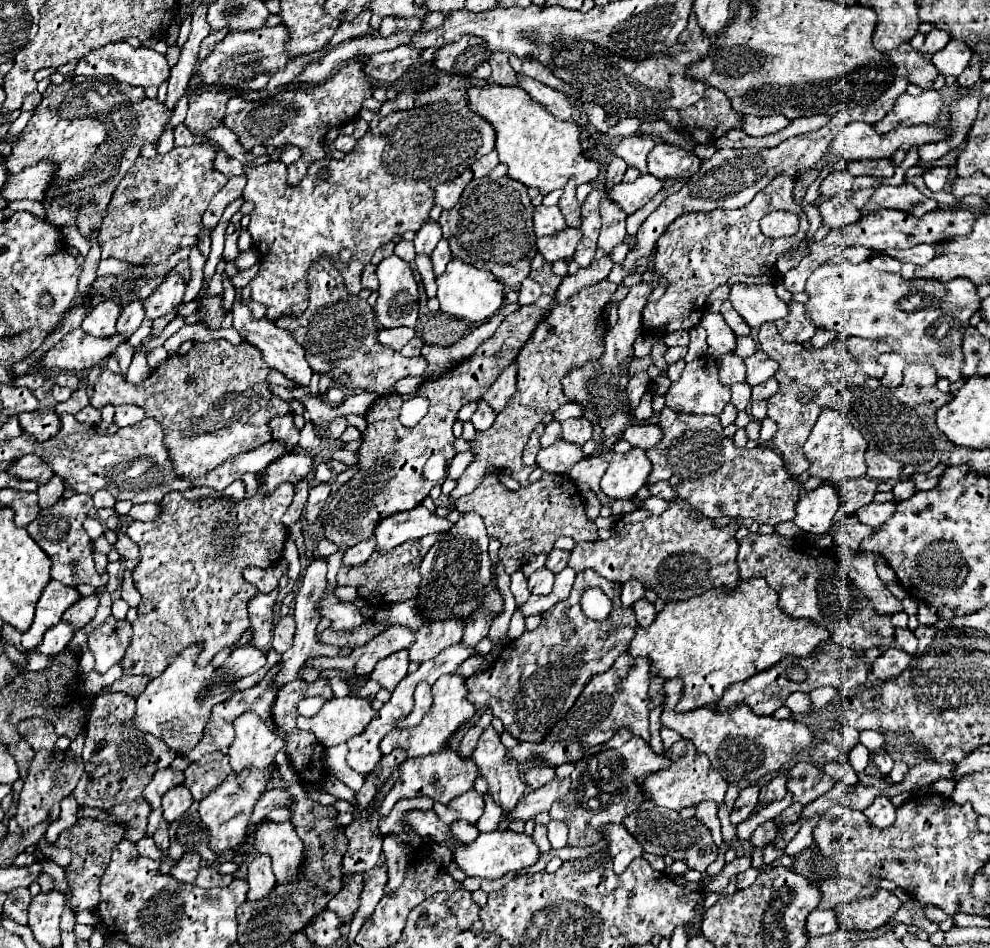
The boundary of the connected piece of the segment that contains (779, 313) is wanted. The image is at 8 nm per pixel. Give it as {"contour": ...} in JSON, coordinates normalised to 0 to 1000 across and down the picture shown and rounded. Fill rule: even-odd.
{"contour":[[[740,300],[736,316],[759,346],[767,346],[773,340],[783,340],[797,331],[797,321],[783,310],[781,300]]]}

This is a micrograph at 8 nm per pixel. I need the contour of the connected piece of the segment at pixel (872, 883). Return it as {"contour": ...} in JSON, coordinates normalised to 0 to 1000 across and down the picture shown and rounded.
{"contour":[[[837,926],[827,935],[829,943],[831,943],[827,958],[841,958],[841,956],[847,956],[847,954],[854,954],[854,951],[876,947],[886,939],[888,930],[890,930],[890,926],[880,926],[876,935],[870,935],[870,932],[864,932],[860,928]]]}

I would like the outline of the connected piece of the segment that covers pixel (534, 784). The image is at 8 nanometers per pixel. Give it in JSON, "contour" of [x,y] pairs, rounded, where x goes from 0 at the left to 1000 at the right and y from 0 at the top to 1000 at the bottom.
{"contour":[[[540,808],[530,819],[530,823],[532,823],[532,827],[534,827],[536,833],[542,833],[542,831],[551,829],[559,821],[561,821],[561,810],[559,808]]]}

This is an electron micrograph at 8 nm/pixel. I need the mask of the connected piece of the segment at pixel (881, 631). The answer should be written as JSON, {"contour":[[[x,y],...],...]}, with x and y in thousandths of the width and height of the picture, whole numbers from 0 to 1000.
{"contour":[[[755,563],[746,572],[744,582],[746,610],[773,610],[787,627],[787,639],[801,652],[821,652],[827,660],[839,667],[839,675],[852,684],[872,688],[876,684],[896,686],[902,677],[902,660],[898,648],[882,648],[880,635],[864,622],[858,610],[847,610],[845,593],[831,580],[819,574],[805,572],[787,563]]]}

